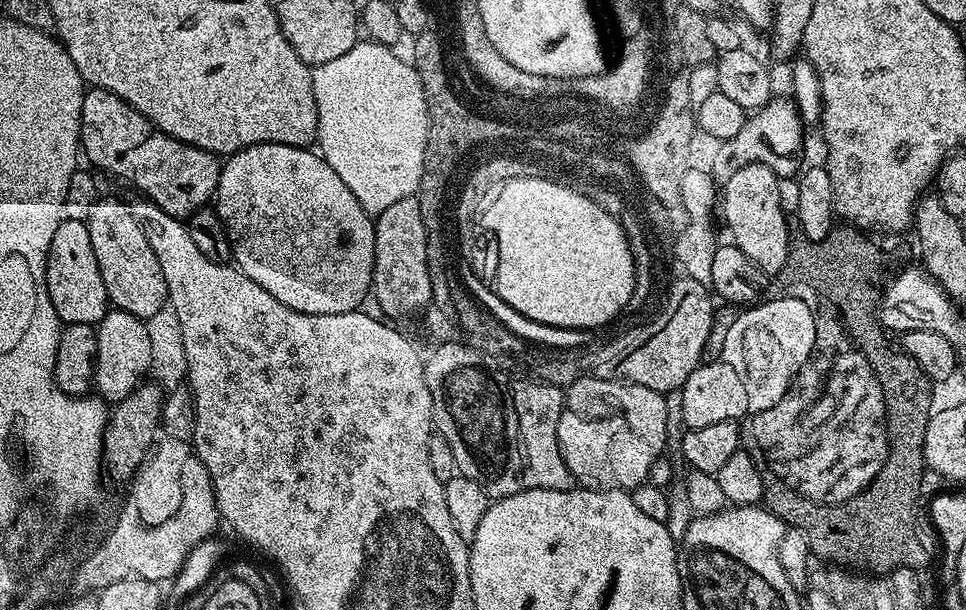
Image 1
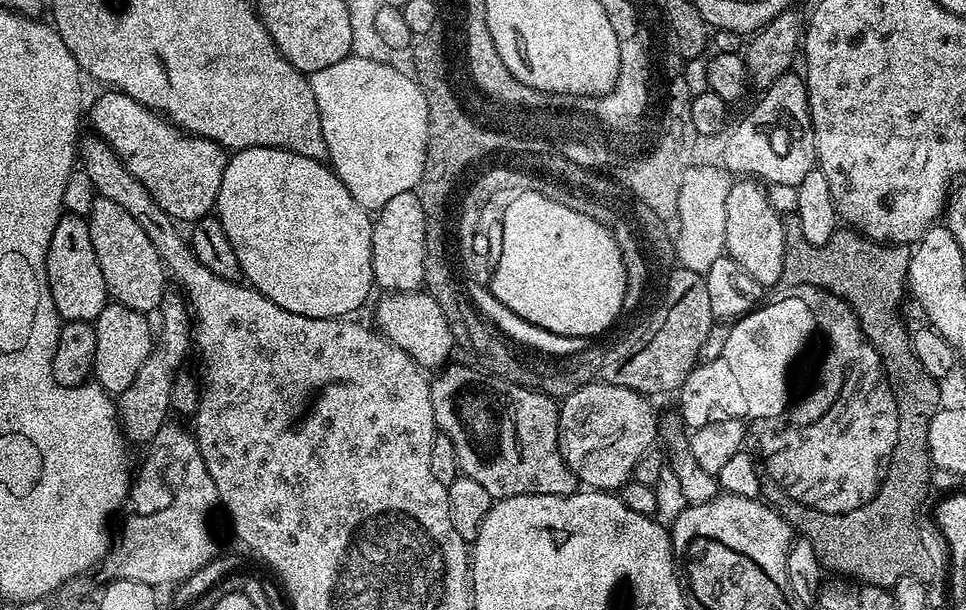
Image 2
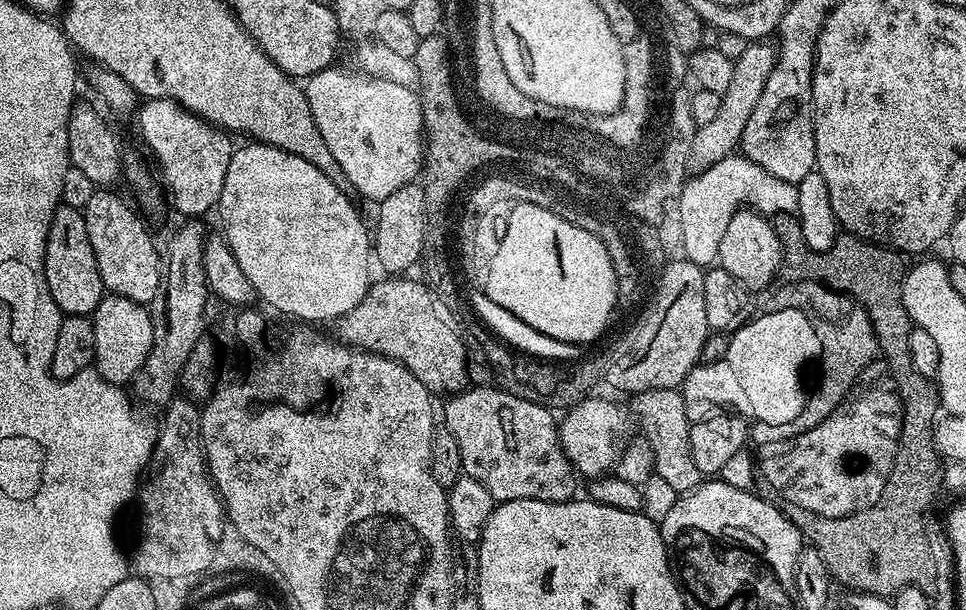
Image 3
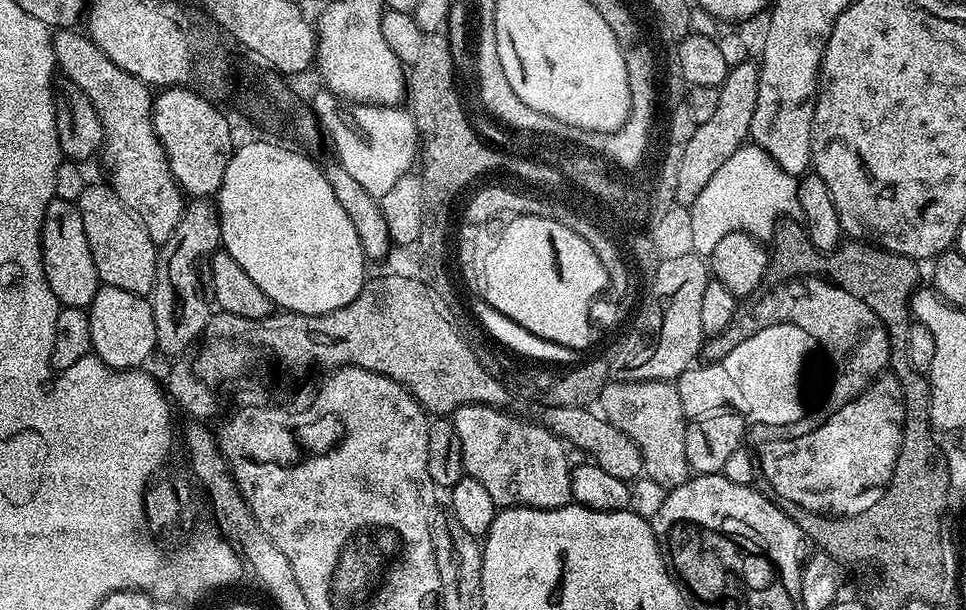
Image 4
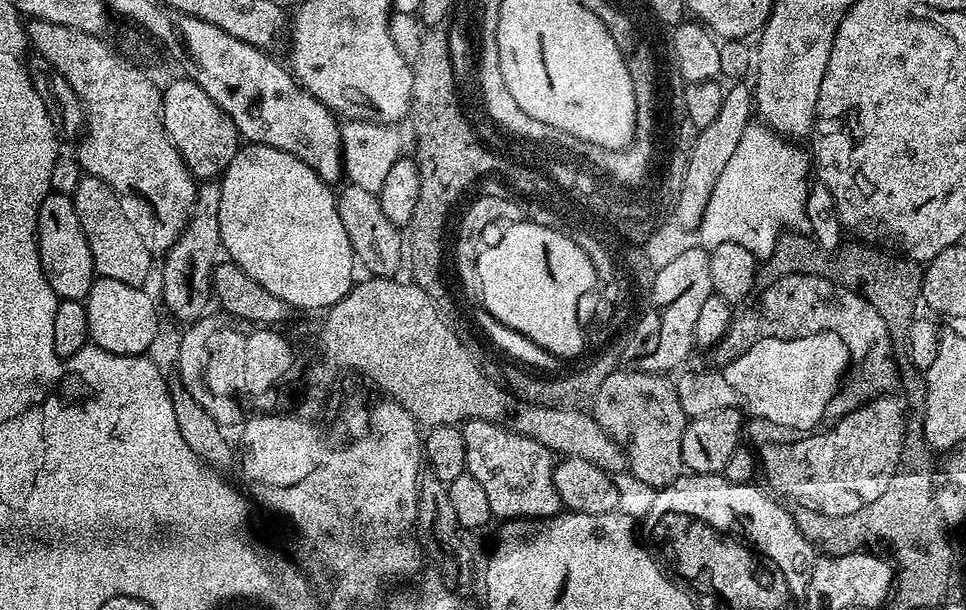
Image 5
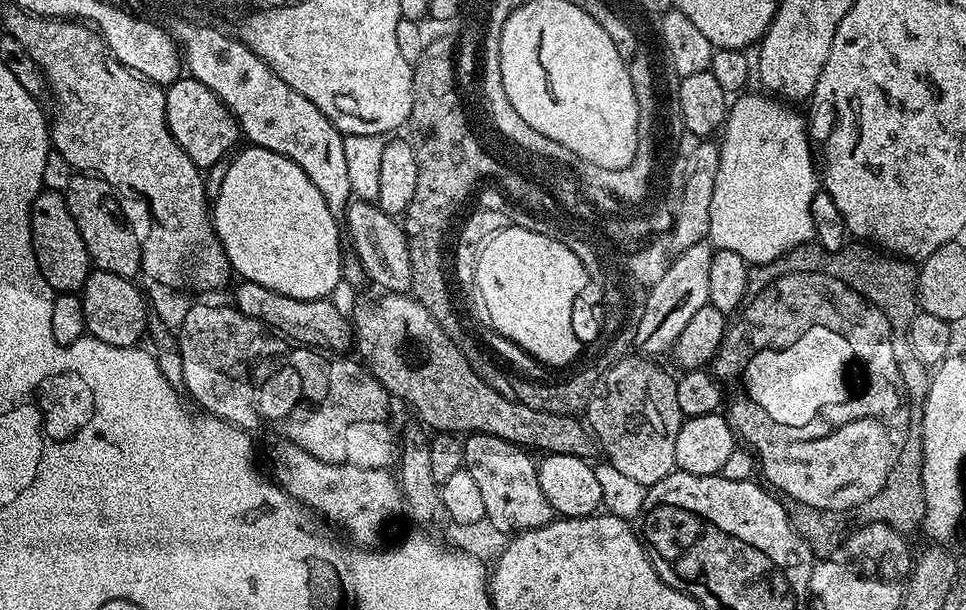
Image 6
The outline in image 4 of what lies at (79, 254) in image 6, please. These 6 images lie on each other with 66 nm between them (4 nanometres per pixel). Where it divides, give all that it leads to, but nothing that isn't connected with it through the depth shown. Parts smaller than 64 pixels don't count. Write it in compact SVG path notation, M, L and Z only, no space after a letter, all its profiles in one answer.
M54 198L50 206L46 206L40 231L40 249L44 259L44 277L56 301L65 308L87 310L102 285L94 266L94 254L90 254L90 242L86 242L79 203Z

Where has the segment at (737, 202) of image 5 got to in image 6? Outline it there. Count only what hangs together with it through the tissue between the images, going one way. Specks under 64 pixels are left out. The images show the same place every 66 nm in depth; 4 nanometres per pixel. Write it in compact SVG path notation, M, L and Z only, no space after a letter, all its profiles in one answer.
M740 94L731 101L727 117L724 121L722 135L719 137L720 161L718 162L718 176L714 178L714 199L710 201L710 226L708 227L707 239L713 249L734 250L750 266L769 264L772 260L777 260L791 248L797 248L799 244L807 244L814 237L814 222L810 218L810 202L814 194L818 191L818 168L812 165L812 148L810 143L810 132L806 127L806 120L795 112L795 107L781 102L768 94L762 96L748 96Z

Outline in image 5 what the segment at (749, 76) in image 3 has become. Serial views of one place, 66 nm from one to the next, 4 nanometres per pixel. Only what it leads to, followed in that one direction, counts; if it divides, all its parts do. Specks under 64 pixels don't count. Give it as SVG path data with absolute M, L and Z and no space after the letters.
M736 82L725 91L722 110L718 110L718 115L714 117L714 122L710 122L710 126L697 131L696 140L691 143L692 149L681 178L681 192L678 194L674 209L674 220L677 220L675 223L681 229L682 227L699 229L702 214L706 210L706 202L710 202L710 194L714 194L714 182L718 182L726 162L730 162L730 154L734 154L734 146L738 146L738 138L748 128L753 117L754 92L746 85L744 82Z

